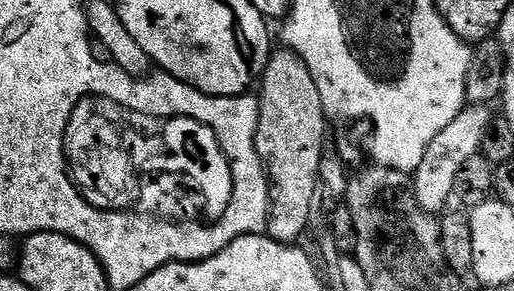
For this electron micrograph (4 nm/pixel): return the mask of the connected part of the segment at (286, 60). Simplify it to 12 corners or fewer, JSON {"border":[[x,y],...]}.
{"border":[[281,47],[259,77],[257,150],[268,236],[313,217],[327,114],[303,59]]}

